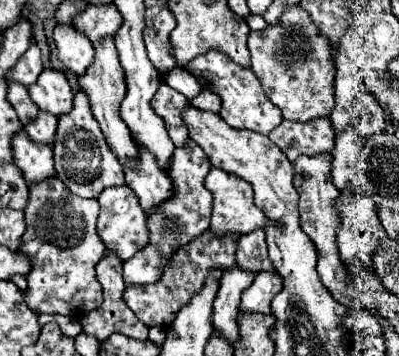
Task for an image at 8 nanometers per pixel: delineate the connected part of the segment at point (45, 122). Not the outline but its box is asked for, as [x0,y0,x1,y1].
[25,111,57,143]

